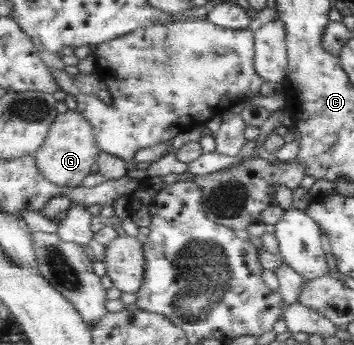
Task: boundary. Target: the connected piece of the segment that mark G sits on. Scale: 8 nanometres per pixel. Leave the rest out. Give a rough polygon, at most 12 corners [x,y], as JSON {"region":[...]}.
{"region":[[78,110],[61,114],[36,155],[60,186],[80,187],[103,151]]}

